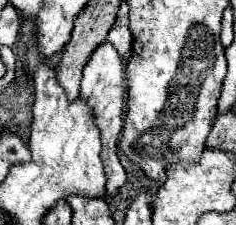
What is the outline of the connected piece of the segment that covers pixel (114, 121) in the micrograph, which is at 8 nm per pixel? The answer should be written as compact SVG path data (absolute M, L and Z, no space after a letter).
M103 43L97 47L97 51L91 55L83 69L83 79L81 79L81 97L87 101L89 113L95 119L99 131L101 131L101 141L103 141L103 165L105 165L105 175L107 175L107 193L105 201L115 197L119 189L127 181L127 173L119 161L117 155L117 143L121 137L123 129L123 107L125 107L125 65L121 63L119 53L111 43Z

